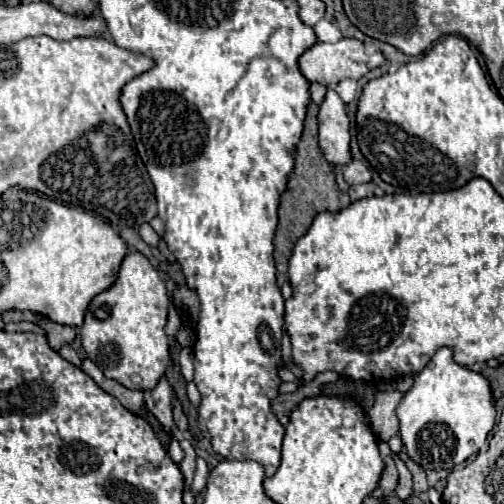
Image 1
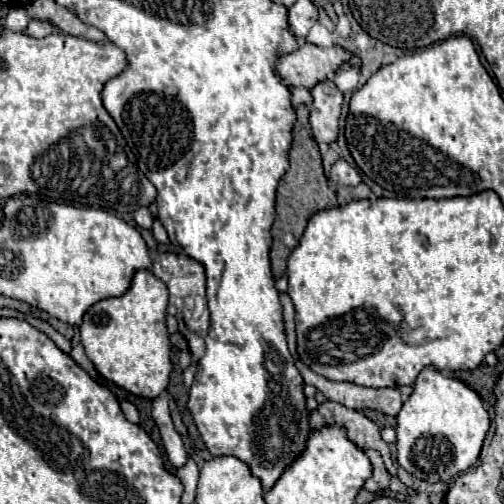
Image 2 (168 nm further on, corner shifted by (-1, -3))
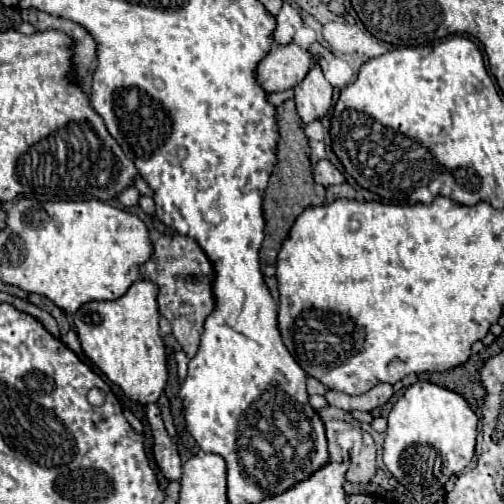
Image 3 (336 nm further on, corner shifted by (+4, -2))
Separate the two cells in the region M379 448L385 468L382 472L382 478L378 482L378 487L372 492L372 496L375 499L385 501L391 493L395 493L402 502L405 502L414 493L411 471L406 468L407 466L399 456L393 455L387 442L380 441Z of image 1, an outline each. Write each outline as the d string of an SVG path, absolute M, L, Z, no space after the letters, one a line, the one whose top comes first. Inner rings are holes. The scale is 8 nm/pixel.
M380 441L379 448L385 468L382 472L382 478L380 479L380 482L378 482L378 487L376 487L375 491L372 492L372 496L374 496L375 499L385 501L391 493L396 492L399 474L395 465L395 460L393 459L392 450L390 449L390 446L388 446L388 443Z
M393 455L393 459L399 474L398 487L395 494L398 495L402 502L405 502L414 493L413 477L411 471L406 468L407 466L399 456Z

